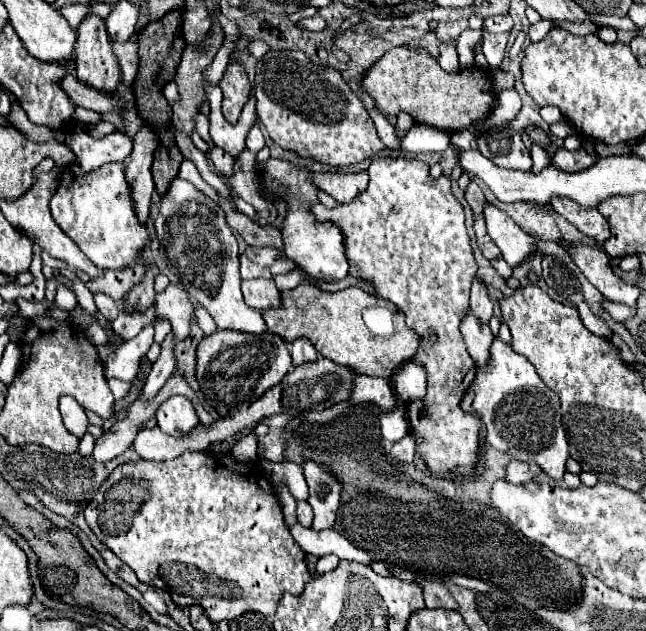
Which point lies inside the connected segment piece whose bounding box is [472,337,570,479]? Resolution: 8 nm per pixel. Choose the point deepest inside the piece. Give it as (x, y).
(521, 416)

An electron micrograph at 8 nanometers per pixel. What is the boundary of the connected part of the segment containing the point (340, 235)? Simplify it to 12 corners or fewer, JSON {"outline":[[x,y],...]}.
{"outline":[[286,159],[258,163],[282,191],[284,253],[322,281],[348,273],[344,231],[316,223],[312,171]]}

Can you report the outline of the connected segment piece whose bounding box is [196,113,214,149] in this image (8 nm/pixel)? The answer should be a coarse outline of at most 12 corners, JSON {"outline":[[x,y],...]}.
{"outline":[[200,113],[196,117],[196,131],[214,149],[212,137],[208,135],[210,121]]}

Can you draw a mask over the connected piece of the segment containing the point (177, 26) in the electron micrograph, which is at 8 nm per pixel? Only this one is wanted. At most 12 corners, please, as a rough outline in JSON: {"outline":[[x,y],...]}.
{"outline":[[182,13],[138,33],[136,107],[162,133],[170,121],[162,87],[174,79]]}

